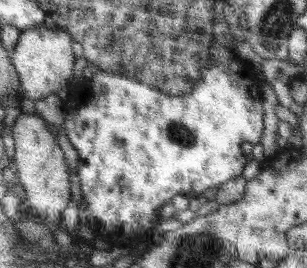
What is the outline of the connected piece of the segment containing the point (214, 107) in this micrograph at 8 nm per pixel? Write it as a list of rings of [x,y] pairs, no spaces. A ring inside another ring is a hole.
[[[217,39],[214,46],[210,47],[210,67],[202,71],[200,81],[194,85],[194,89],[186,95],[177,95],[170,93],[162,93],[146,83],[140,83],[132,77],[126,75],[114,75],[106,73],[106,71],[99,71],[93,74],[90,85],[90,101],[72,109],[70,113],[65,113],[64,123],[62,129],[68,136],[68,141],[72,143],[72,147],[78,153],[78,179],[80,179],[80,191],[86,201],[86,209],[96,217],[97,237],[102,238],[104,241],[110,243],[113,247],[134,247],[136,242],[144,241],[152,235],[152,229],[158,228],[163,220],[159,215],[158,209],[166,203],[170,203],[174,195],[186,195],[189,197],[198,196],[202,197],[204,191],[217,187],[222,183],[227,183],[241,175],[248,163],[248,159],[242,152],[242,142],[248,141],[252,145],[260,143],[260,137],[264,129],[264,110],[262,107],[262,90],[263,82],[259,80],[259,75],[254,66],[247,60],[240,58],[236,53],[225,49],[220,39]]]

